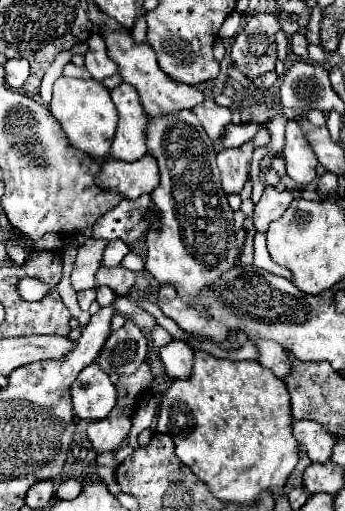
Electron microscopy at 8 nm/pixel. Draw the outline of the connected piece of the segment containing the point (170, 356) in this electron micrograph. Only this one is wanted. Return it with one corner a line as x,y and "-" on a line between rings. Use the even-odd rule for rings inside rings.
172,340
160,350
160,360
164,362
166,376
170,380
188,380
192,374
192,348
182,340

